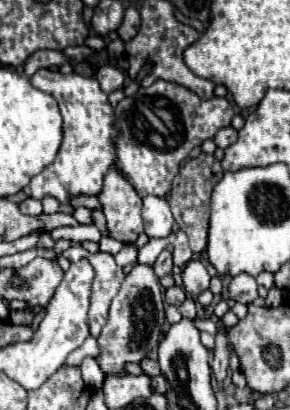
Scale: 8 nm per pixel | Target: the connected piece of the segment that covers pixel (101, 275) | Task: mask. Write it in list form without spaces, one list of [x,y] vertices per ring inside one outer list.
[[[79,245],[68,248],[62,255],[71,262],[86,258],[94,267],[92,303],[90,303],[90,311],[88,311],[88,321],[90,321],[90,335],[98,337],[102,327],[106,325],[108,307],[110,307],[112,299],[116,297],[126,275],[116,265],[116,261],[110,253],[89,253]]]

